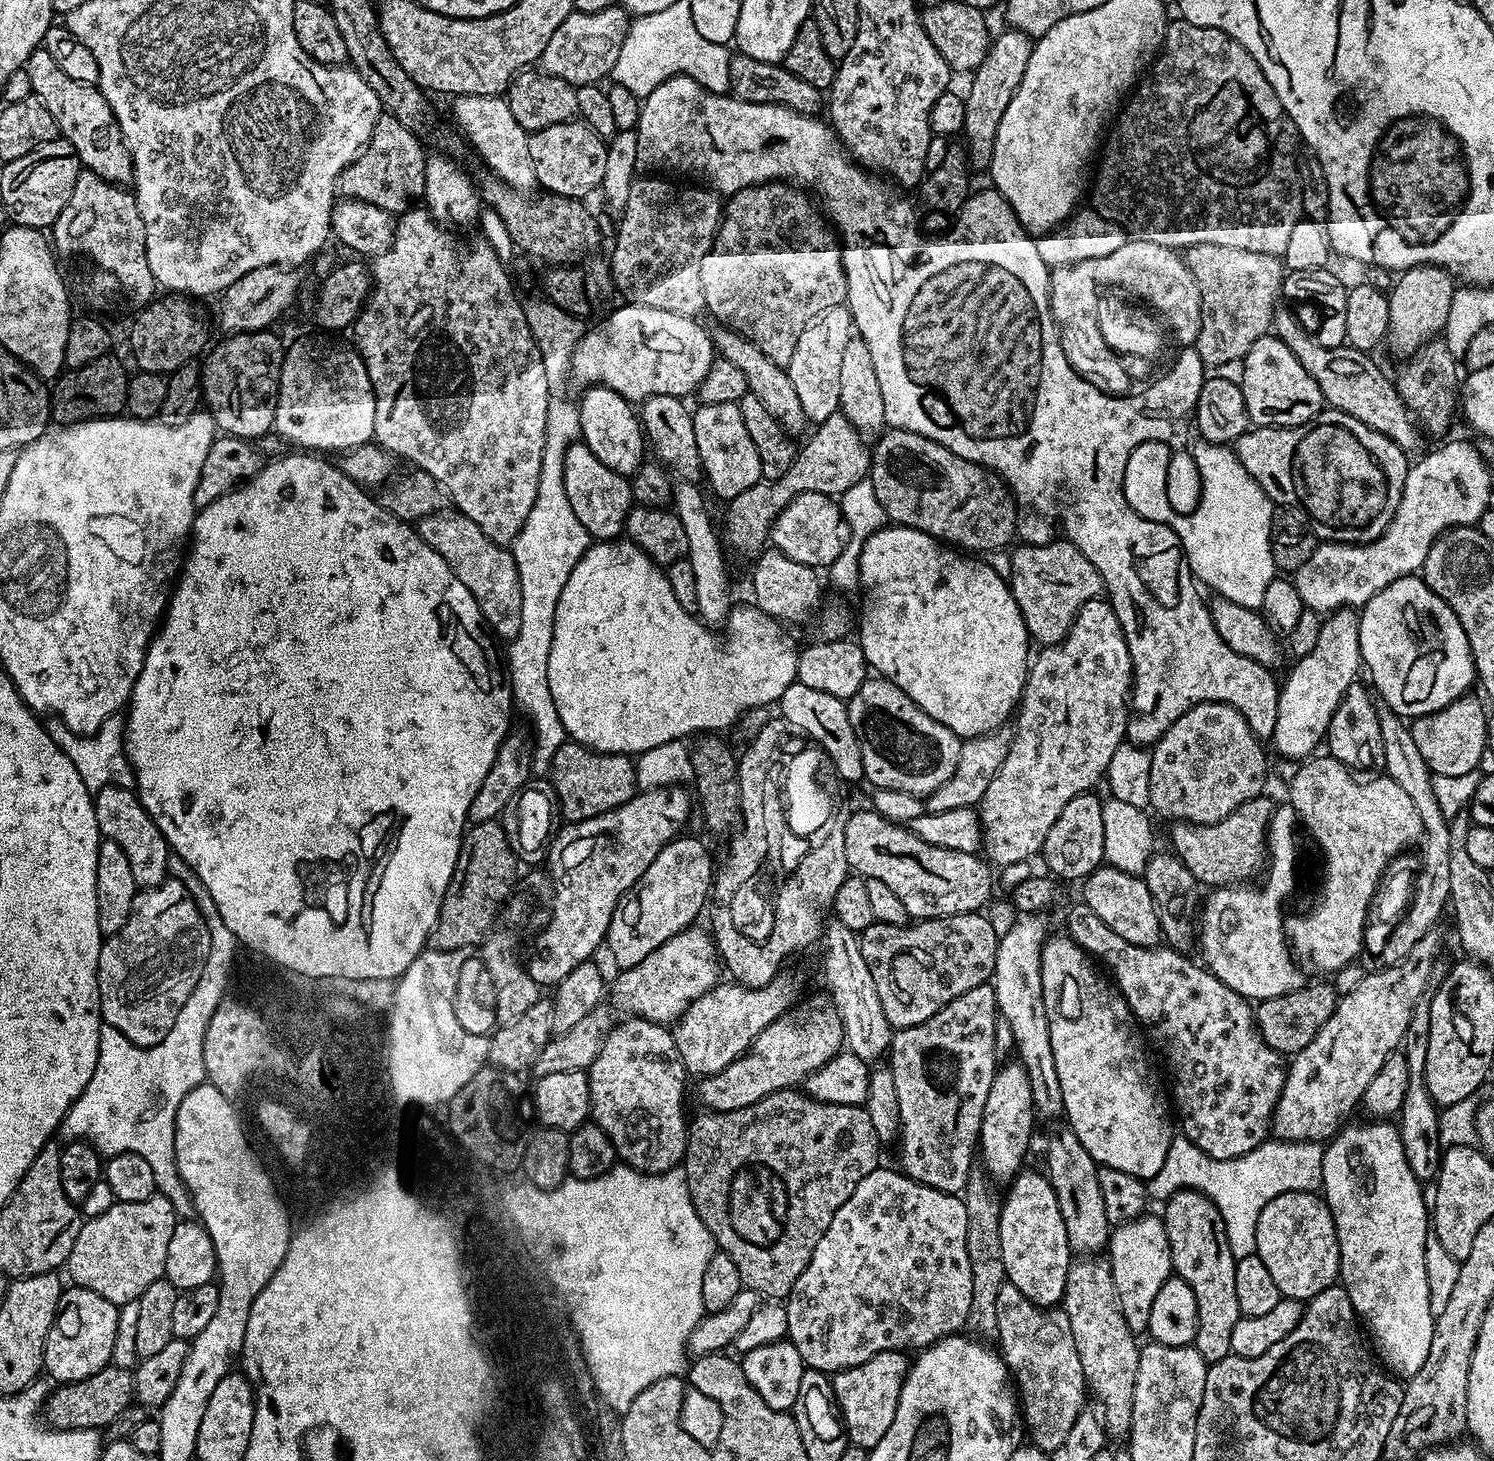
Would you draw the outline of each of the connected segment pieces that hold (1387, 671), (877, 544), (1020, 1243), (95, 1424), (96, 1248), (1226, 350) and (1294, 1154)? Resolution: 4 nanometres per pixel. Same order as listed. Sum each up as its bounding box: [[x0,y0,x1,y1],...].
[[1358,575,1477,718],[858,526,1030,738],[1000,1171,1074,1308],[42,1363,133,1432],[66,1194,177,1306],[1183,244,1286,370],[1147,1134,1325,1261]]

